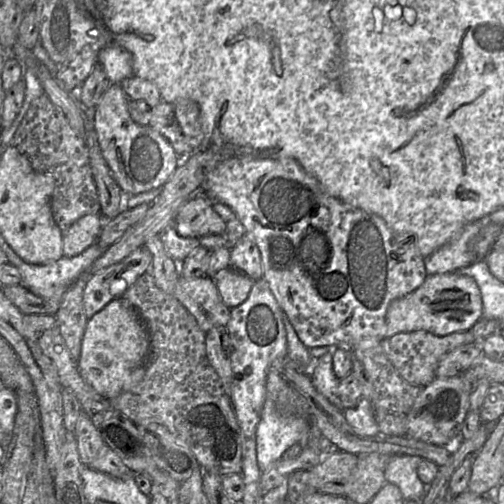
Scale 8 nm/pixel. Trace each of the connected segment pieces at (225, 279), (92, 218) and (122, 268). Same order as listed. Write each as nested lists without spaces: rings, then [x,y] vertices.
[[[230,266],[221,269],[212,279],[222,301],[229,308],[233,308],[246,300],[254,281]]]
[[[100,213],[85,215],[78,219],[63,233],[63,256],[74,257],[85,251],[96,242],[101,227]]]
[[[145,245],[120,262],[87,278],[83,292],[83,308],[87,319],[102,310],[112,299],[121,297],[142,275],[149,271],[151,254]]]

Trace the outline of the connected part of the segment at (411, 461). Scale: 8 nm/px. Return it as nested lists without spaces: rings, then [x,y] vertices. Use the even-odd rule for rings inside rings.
[[[394,455],[385,467],[386,482],[396,485],[404,500],[418,501],[426,492],[426,486],[417,474],[421,460],[418,456]]]

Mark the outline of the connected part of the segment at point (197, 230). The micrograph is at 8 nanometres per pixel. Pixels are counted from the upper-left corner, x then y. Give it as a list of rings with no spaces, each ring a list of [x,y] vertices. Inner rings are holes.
[[[199,195],[182,205],[175,217],[178,233],[185,237],[224,234],[225,222],[213,209],[213,203]]]

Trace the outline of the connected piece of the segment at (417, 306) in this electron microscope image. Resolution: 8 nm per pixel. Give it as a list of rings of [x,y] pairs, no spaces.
[[[461,272],[429,275],[416,290],[390,303],[386,313],[384,338],[401,332],[417,330],[438,336],[467,331],[482,317],[482,314],[481,294],[472,277]]]

